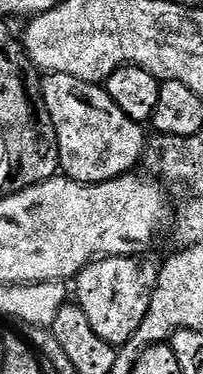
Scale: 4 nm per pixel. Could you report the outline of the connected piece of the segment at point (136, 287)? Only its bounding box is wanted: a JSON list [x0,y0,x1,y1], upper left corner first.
[74,256,158,348]

